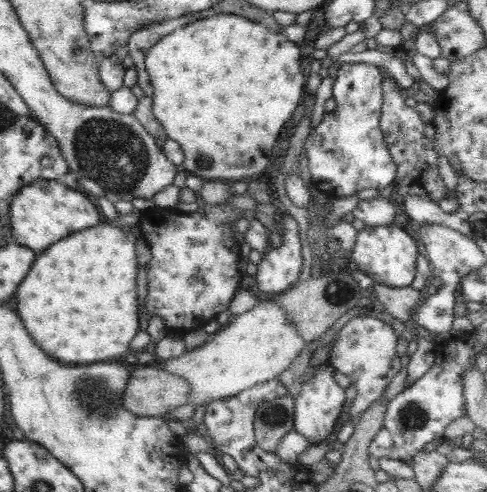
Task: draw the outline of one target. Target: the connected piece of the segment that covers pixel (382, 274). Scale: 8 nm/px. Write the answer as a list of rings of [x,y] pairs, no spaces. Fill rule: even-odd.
[[[389,224],[385,226],[367,226],[358,232],[351,260],[357,264],[357,271],[364,272],[381,284],[395,288],[410,286],[416,274],[418,257],[415,240],[403,230],[402,226]]]

